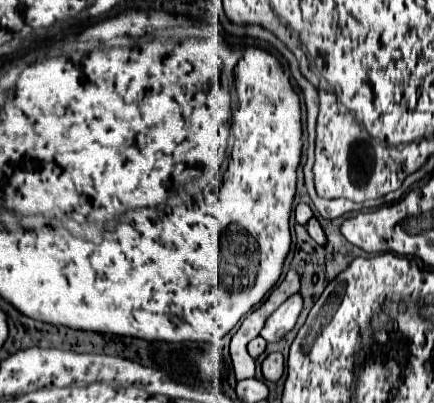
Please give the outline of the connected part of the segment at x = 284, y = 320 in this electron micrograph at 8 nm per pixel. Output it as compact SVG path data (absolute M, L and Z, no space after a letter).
M297 293L297 295L291 295L265 323L263 331L261 331L261 337L265 341L279 341L283 339L297 323L297 317L303 309L303 297Z

